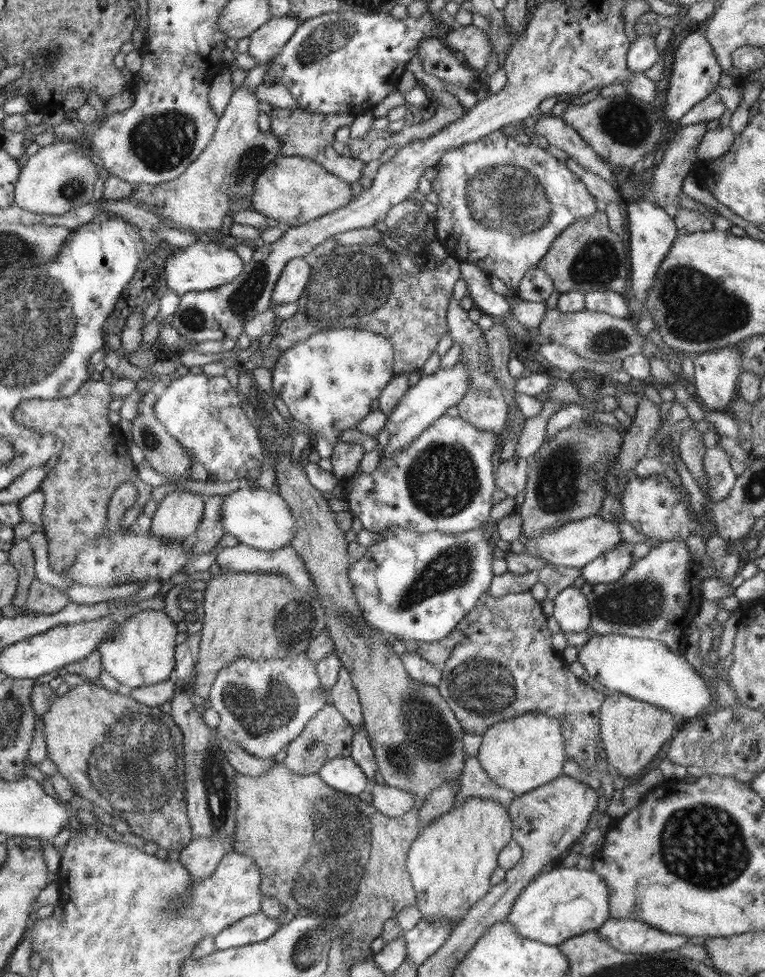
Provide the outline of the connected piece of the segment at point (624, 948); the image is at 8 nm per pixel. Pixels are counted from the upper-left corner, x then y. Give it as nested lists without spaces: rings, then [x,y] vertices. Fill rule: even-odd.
[[[611,917],[606,919],[598,931],[614,949],[625,953],[652,954],[663,950],[677,950],[684,946],[689,938],[689,935],[658,930],[641,920]]]

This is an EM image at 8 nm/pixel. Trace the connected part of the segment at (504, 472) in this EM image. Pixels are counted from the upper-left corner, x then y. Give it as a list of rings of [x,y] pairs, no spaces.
[[[516,454],[502,460],[494,475],[496,487],[504,491],[508,497],[518,496],[527,486],[528,462],[527,458],[518,457]]]

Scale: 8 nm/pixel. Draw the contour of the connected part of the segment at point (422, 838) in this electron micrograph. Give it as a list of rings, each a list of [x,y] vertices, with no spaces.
[[[469,797],[462,806],[452,807],[436,818],[411,845],[406,867],[421,919],[458,924],[466,912],[488,894],[491,877],[499,868],[498,856],[511,842],[510,814],[491,799]]]

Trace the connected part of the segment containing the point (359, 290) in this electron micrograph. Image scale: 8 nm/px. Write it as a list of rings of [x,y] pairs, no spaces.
[[[338,245],[334,248],[334,266],[332,266],[332,252],[326,256],[318,256],[312,264],[312,274],[304,292],[295,302],[298,310],[292,318],[282,320],[278,324],[278,330],[269,346],[262,350],[240,349],[236,352],[236,358],[228,365],[236,368],[238,375],[241,371],[248,372],[255,366],[274,371],[278,360],[286,350],[292,349],[294,344],[310,338],[316,332],[326,329],[360,328],[372,330],[376,334],[390,340],[393,346],[393,372],[402,374],[404,372],[419,371],[426,361],[436,351],[440,338],[449,332],[446,314],[450,298],[453,298],[453,288],[461,278],[459,261],[454,256],[447,257],[442,263],[432,264],[425,270],[416,270],[414,273],[404,273],[396,253],[384,245]]]

